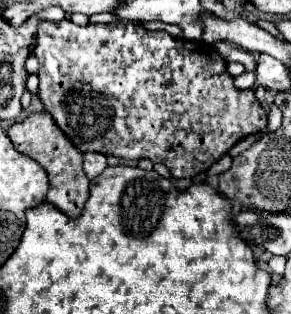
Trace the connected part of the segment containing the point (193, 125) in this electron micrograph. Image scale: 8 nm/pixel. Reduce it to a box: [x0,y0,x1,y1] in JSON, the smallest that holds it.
[34,18,266,178]

